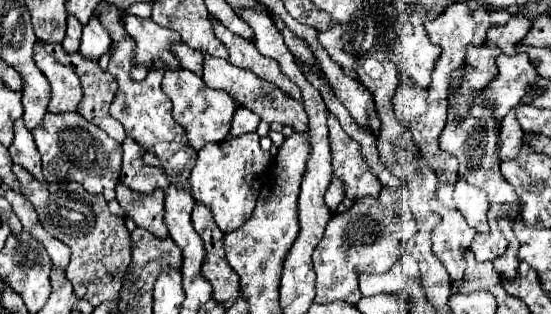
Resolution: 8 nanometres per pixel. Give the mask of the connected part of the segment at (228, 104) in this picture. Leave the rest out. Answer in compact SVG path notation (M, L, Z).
M168 70L162 80L162 90L172 100L174 120L186 130L188 142L196 152L210 142L222 142L230 136L230 124L236 104L226 92L204 86L204 80L190 70L178 70L178 72Z

